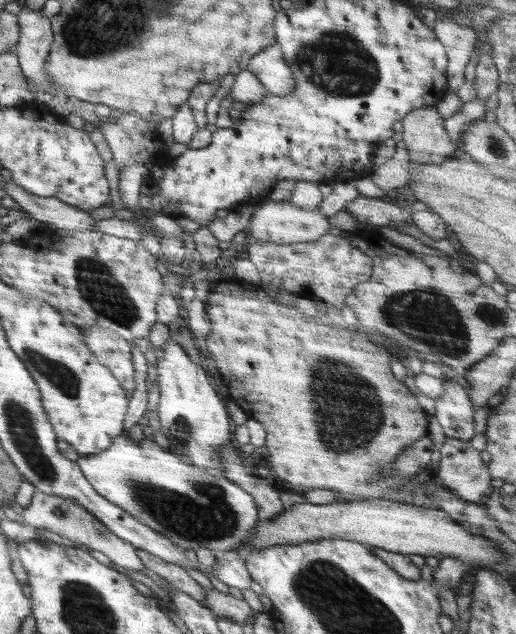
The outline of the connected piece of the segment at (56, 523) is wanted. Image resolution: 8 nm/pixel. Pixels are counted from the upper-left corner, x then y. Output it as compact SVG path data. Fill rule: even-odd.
M36 491L30 504L23 507L20 521L69 538L85 549L103 552L114 564L124 566L124 568L121 568L123 571L137 573L144 567L141 558L137 555L137 548L133 544L118 538L116 534L112 534L107 526L104 526L93 514L84 510L83 506L76 504L75 500L69 500L69 498L62 498L61 496L50 496ZM128 568L132 568L132 570L128 570Z

